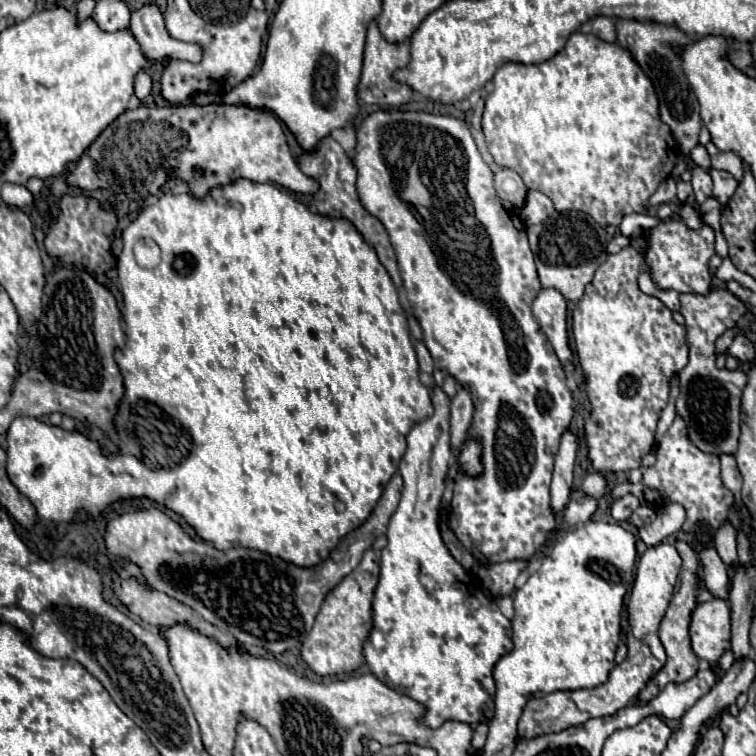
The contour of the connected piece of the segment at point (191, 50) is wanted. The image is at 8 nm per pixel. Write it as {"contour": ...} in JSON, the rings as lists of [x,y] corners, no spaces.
{"contour":[[[145,5],[131,13],[131,33],[141,45],[147,61],[165,63],[169,59],[183,59],[191,63],[201,61],[201,49],[193,43],[177,41],[169,35],[163,23],[163,15],[155,5]]]}

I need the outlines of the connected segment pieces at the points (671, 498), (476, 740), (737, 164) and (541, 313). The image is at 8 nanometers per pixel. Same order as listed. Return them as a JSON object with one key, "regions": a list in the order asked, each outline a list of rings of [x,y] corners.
{"regions":[[[[677,415],[671,427],[665,431],[657,449],[657,463],[643,471],[645,487],[663,493],[663,503],[683,505],[687,519],[683,523],[685,533],[697,533],[703,529],[717,529],[727,521],[729,507],[733,505],[733,493],[723,485],[719,471],[719,457],[703,453],[689,439],[685,421]]],[[[479,723],[477,729],[475,729],[475,733],[473,733],[473,741],[471,741],[473,749],[479,751],[485,745],[485,739],[487,739],[487,723]]],[[[725,151],[725,153],[717,153],[717,155],[713,155],[711,157],[711,165],[715,167],[715,169],[725,169],[725,171],[729,171],[735,179],[739,179],[741,181],[741,177],[743,177],[743,161],[733,153],[733,151]]],[[[541,289],[531,303],[533,315],[547,335],[557,357],[563,361],[565,371],[571,371],[571,349],[567,343],[567,301],[557,289]]]]}

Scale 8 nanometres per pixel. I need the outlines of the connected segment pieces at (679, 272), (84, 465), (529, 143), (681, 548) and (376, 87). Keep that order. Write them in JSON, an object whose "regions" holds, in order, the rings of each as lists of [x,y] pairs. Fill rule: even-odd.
{"regions":[[[[663,203],[659,205],[655,217],[659,219],[659,223],[651,229],[645,231],[645,239],[647,239],[647,249],[645,249],[645,265],[649,267],[651,273],[651,281],[655,283],[655,287],[659,289],[675,289],[679,293],[699,293],[699,295],[707,295],[711,291],[711,273],[709,273],[709,259],[715,253],[715,231],[703,223],[701,229],[689,229],[685,225],[685,221],[679,217],[679,209],[681,203]]],[[[237,179],[229,185],[211,189],[203,199],[197,199],[191,193],[165,193],[155,205],[145,207],[123,231],[123,251],[117,257],[117,271],[125,305],[123,319],[127,335],[125,349],[115,351],[115,361],[125,379],[125,397],[119,403],[115,417],[121,453],[113,459],[105,457],[97,443],[77,431],[65,431],[33,417],[17,417],[7,431],[7,475],[11,483],[35,505],[41,519],[71,521],[81,507],[87,513],[99,513],[117,499],[149,497],[179,513],[201,539],[211,541],[217,549],[239,545],[277,555],[299,567],[321,563],[339,539],[369,517],[405,453],[405,435],[417,421],[427,419],[433,413],[429,389],[419,381],[419,363],[409,337],[407,317],[399,303],[399,293],[385,267],[381,267],[373,247],[365,243],[363,235],[347,219],[329,219],[311,213],[301,201],[271,183]],[[137,239],[153,239],[159,245],[161,263],[155,269],[145,269],[135,263],[133,245]]],[[[577,31],[567,39],[565,47],[557,55],[553,55],[551,59],[547,59],[543,63],[537,63],[537,65],[505,63],[495,73],[493,83],[495,83],[495,91],[487,97],[485,113],[483,113],[483,133],[485,133],[485,141],[489,145],[489,151],[497,165],[517,171],[523,177],[527,189],[537,189],[537,191],[545,193],[553,201],[557,211],[583,211],[583,213],[591,215],[601,227],[605,227],[605,225],[617,227],[625,215],[635,213],[635,211],[641,213],[647,209],[647,199],[657,191],[659,183],[665,181],[675,167],[679,147],[673,139],[669,125],[665,125],[659,119],[659,99],[657,99],[655,87],[653,87],[651,79],[643,73],[639,63],[633,59],[631,51],[621,47],[619,43],[605,43],[603,39],[597,39],[595,35],[585,35],[585,33]]],[[[677,540],[675,547],[681,559],[683,559],[683,565],[679,569],[679,577],[677,577],[677,585],[675,585],[675,591],[673,591],[673,599],[671,599],[669,609],[665,613],[665,619],[661,621],[661,627],[659,627],[659,639],[661,639],[661,643],[665,647],[667,663],[665,663],[665,667],[661,667],[661,671],[657,671],[657,675],[653,675],[653,679],[640,692],[638,698],[644,702],[649,702],[653,697],[657,696],[667,683],[685,683],[685,681],[689,681],[697,673],[697,669],[699,669],[699,659],[693,653],[691,643],[689,643],[691,611],[697,605],[697,601],[695,601],[695,595],[697,595],[697,555],[685,541]]],[[[375,21],[369,23],[367,29],[367,43],[365,43],[365,57],[363,57],[363,71],[361,71],[361,81],[357,85],[357,97],[369,105],[379,105],[379,107],[393,107],[399,109],[405,103],[409,103],[413,91],[407,85],[397,83],[391,75],[405,67],[411,59],[409,53],[409,43],[389,43],[383,39],[383,35],[379,33],[379,27]]]]}

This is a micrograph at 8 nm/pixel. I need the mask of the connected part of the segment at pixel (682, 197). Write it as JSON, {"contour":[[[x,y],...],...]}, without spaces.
{"contour":[[[683,181],[677,183],[677,199],[681,203],[693,201],[693,187],[691,187],[691,183],[683,183]]]}

